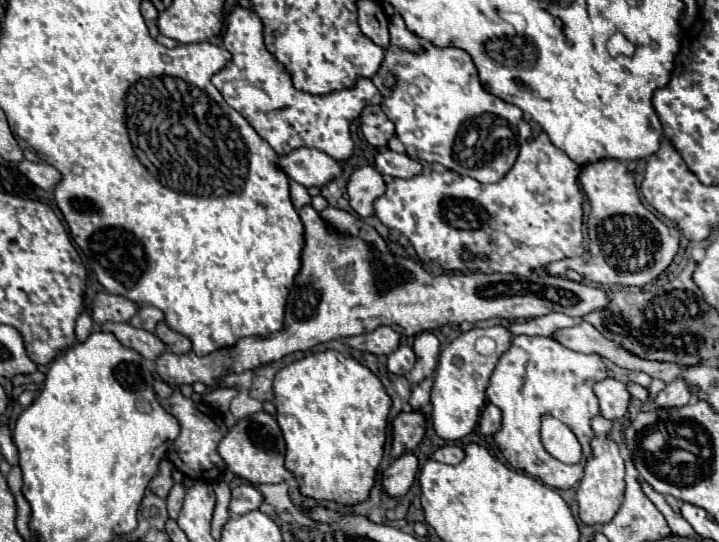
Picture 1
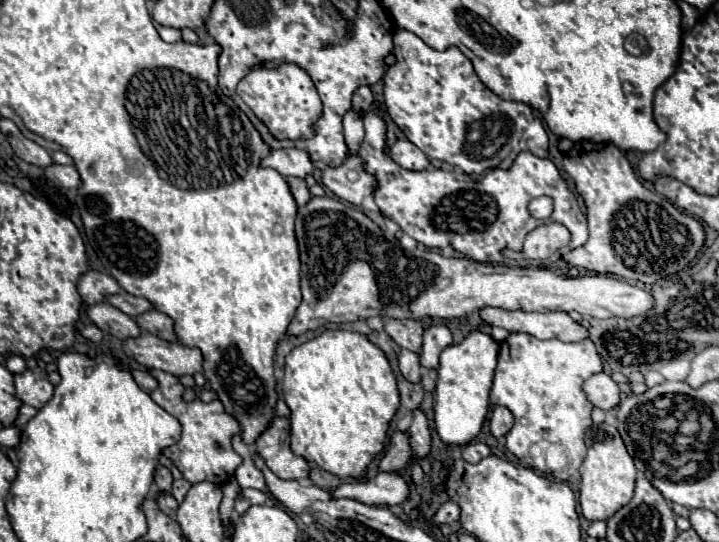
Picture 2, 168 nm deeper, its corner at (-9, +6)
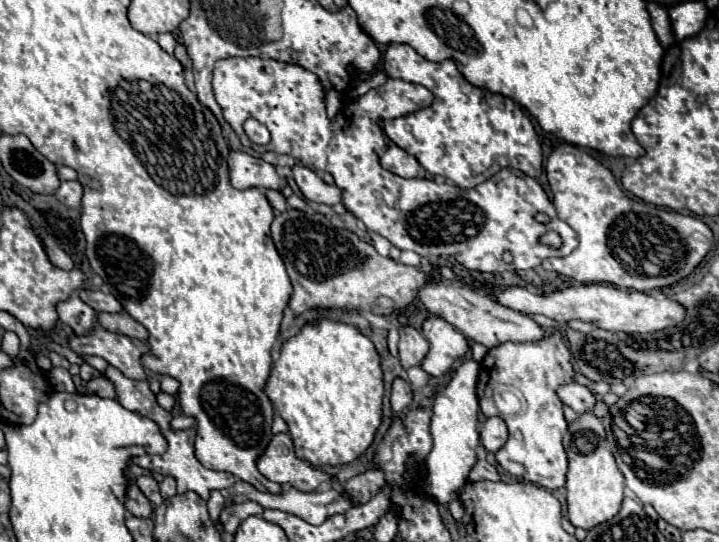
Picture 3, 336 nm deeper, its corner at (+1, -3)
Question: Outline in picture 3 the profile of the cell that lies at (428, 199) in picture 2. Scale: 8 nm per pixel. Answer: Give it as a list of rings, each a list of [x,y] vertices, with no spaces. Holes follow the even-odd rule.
[[[233,57],[221,59],[221,61],[215,63],[213,93],[215,93],[217,103],[223,109],[225,121],[233,127],[233,131],[237,133],[241,143],[245,147],[251,147],[251,149],[259,151],[259,153],[263,153],[263,151],[285,153],[285,155],[291,155],[297,163],[301,163],[305,167],[311,167],[313,171],[331,173],[333,179],[335,179],[335,185],[343,191],[343,205],[347,207],[347,211],[351,211],[357,219],[361,219],[369,231],[387,237],[391,245],[395,245],[399,249],[415,251],[421,257],[451,255],[465,269],[485,271],[485,273],[501,273],[501,271],[507,271],[507,269],[513,269],[513,271],[533,269],[533,267],[541,265],[543,259],[565,257],[577,247],[577,233],[557,217],[557,211],[555,211],[553,203],[549,201],[549,197],[545,195],[545,191],[541,189],[541,185],[533,177],[529,177],[521,171],[501,169],[495,177],[491,177],[489,181],[485,181],[477,187],[461,189],[461,187],[449,185],[449,183],[439,185],[439,183],[429,181],[429,179],[403,179],[403,177],[393,175],[391,171],[387,171],[379,165],[379,157],[375,153],[373,143],[385,143],[381,123],[385,119],[411,115],[411,113],[419,111],[421,107],[429,107],[429,103],[433,103],[433,93],[427,87],[415,85],[415,83],[405,83],[401,79],[387,79],[387,83],[383,87],[371,89],[367,95],[355,97],[355,101],[353,99],[343,99],[341,109],[339,109],[339,113],[333,121],[327,117],[325,89],[323,89],[321,81],[317,79],[315,73],[299,71],[299,87],[275,87],[273,91],[275,91],[275,95],[273,95],[275,107],[251,107],[249,101],[247,101],[247,105],[243,105],[241,103],[241,87],[233,87]],[[247,117],[257,119],[259,123],[263,123],[269,129],[269,133],[271,133],[269,145],[253,145],[245,137],[243,121]],[[539,211],[547,213],[551,217],[549,225],[539,225],[535,221],[535,213],[539,213]],[[547,231],[555,231],[565,241],[565,249],[545,249],[545,245],[541,243],[541,237]],[[503,251],[513,253],[513,265],[503,263],[503,259],[501,259]]]

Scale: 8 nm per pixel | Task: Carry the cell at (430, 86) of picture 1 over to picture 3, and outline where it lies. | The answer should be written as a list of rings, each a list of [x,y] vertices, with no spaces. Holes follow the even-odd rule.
[[[389,45],[383,57],[383,69],[389,77],[425,85],[435,95],[431,107],[383,123],[387,137],[413,155],[427,173],[443,175],[461,189],[491,179],[503,167],[519,169],[529,177],[541,175],[541,143],[531,119],[513,99],[471,85],[453,61],[433,63],[409,45]]]

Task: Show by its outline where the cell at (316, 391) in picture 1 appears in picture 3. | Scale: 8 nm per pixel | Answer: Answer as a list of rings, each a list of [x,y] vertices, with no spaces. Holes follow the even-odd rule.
[[[321,319],[287,339],[263,391],[289,425],[295,453],[313,467],[355,461],[373,443],[381,423],[383,373],[379,353],[369,337],[343,321]]]

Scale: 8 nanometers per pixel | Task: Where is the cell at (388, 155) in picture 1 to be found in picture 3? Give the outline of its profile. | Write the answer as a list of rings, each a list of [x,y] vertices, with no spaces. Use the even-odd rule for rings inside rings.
[[[391,143],[391,145],[387,147],[387,151],[383,153],[381,165],[383,165],[387,171],[399,175],[399,177],[417,177],[419,171],[421,171],[419,161],[417,161],[413,155],[405,153],[401,147],[393,145],[393,143]]]

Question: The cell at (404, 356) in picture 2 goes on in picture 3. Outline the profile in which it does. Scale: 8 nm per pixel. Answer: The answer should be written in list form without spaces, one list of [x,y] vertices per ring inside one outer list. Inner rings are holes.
[[[395,379],[393,381],[393,391],[391,391],[391,409],[393,409],[393,413],[405,411],[411,405],[411,399],[413,399],[413,391],[411,391],[409,383],[403,381],[403,379]]]

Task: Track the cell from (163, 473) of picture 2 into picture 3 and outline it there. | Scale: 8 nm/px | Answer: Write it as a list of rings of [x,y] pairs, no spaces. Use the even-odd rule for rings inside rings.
[[[143,475],[143,477],[137,479],[137,485],[139,485],[139,489],[143,491],[143,495],[145,495],[153,505],[161,505],[161,503],[163,503],[163,497],[159,495],[159,485],[157,485],[157,481],[155,481],[153,477]]]

